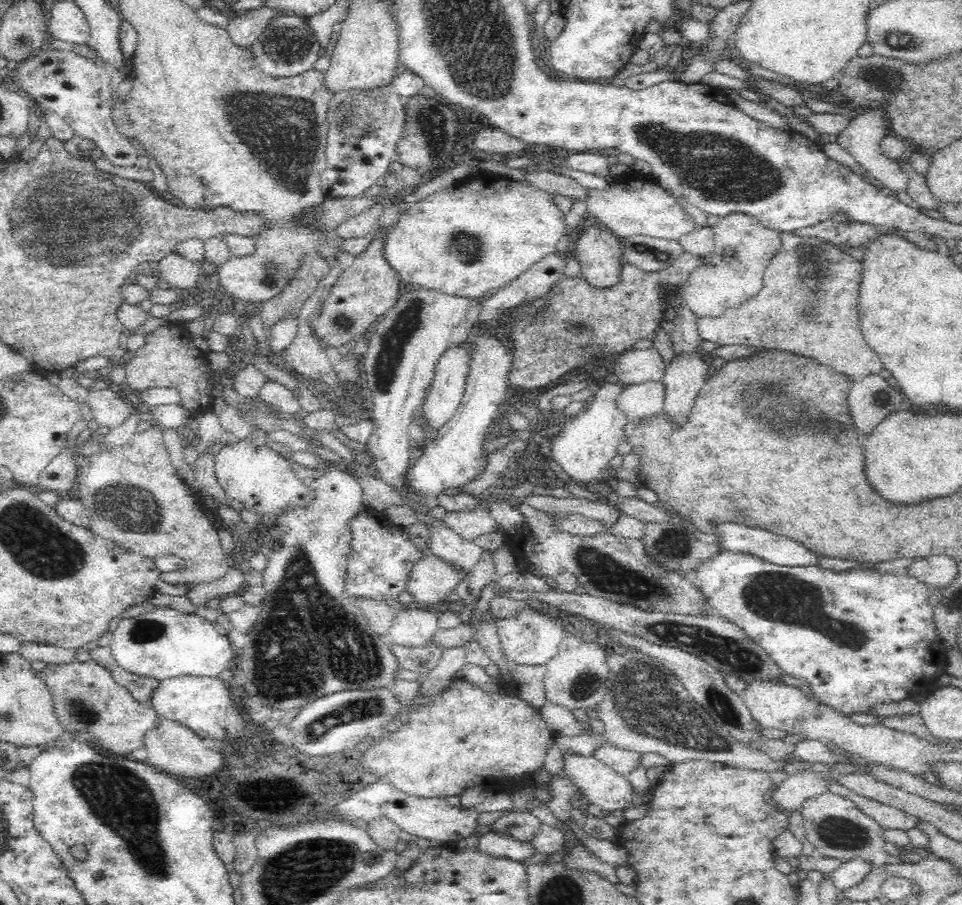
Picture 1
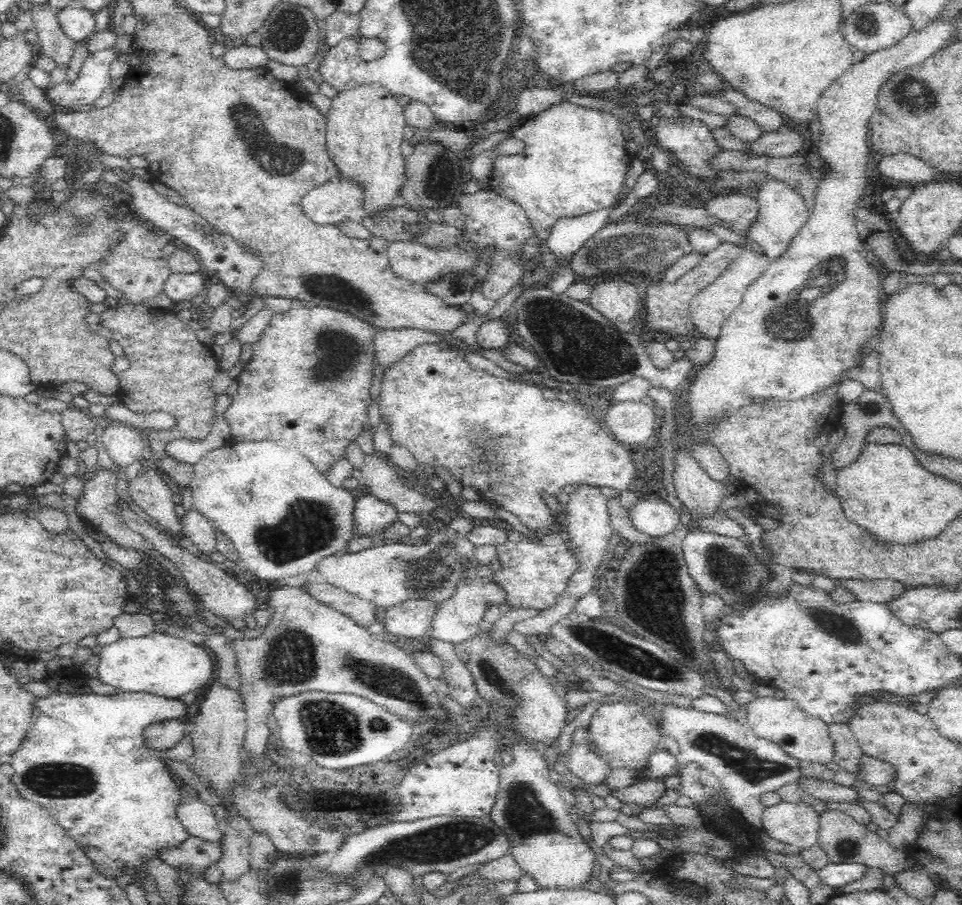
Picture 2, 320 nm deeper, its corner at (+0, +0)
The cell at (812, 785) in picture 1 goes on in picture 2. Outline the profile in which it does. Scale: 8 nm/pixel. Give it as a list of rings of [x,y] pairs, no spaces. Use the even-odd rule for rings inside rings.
[[[779,801],[765,808],[762,830],[778,842],[806,850],[814,846],[820,831],[820,816],[810,804]]]

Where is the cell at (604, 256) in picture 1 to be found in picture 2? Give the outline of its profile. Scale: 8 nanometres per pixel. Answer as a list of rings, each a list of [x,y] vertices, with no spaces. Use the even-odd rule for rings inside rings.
[[[614,276],[614,280],[602,280],[598,284],[592,284],[588,304],[591,308],[596,309],[600,314],[604,315],[613,323],[625,327],[630,327],[638,315],[641,307],[641,296],[636,290],[636,286],[632,282],[628,282],[628,277]]]

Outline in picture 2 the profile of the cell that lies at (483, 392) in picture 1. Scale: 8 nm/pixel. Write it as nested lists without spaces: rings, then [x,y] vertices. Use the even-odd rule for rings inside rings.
[[[368,492],[366,496],[357,494],[354,504],[354,521],[356,533],[370,533],[376,535],[384,532],[385,528],[396,521],[398,511],[396,505],[386,501],[374,493]]]

